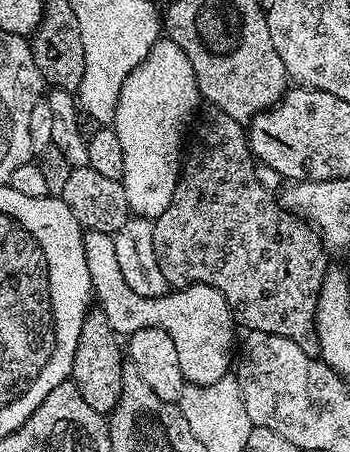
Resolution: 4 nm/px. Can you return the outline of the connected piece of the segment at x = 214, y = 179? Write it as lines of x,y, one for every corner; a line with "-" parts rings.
215,106
208,110
201,124
200,119
196,124
197,132
196,127
192,132
193,144
190,147
188,144
171,205
153,220
153,244
159,269
163,269
170,288
202,283
217,289
226,298
238,328
290,338
308,357
318,358
321,347
317,344
317,298
327,270
327,252
321,236
308,222
284,210
275,195
261,184
246,128
226,111

